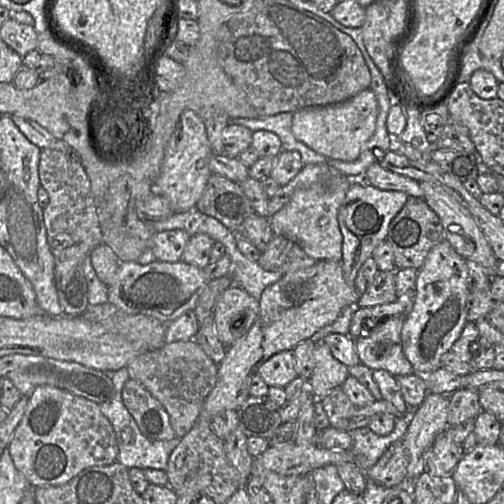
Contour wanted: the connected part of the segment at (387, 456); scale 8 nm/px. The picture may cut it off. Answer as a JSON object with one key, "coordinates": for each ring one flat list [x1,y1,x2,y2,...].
{"coordinates":[[401,440,394,442,369,469,363,470,366,479,382,487,404,485,407,481,409,454]]}

